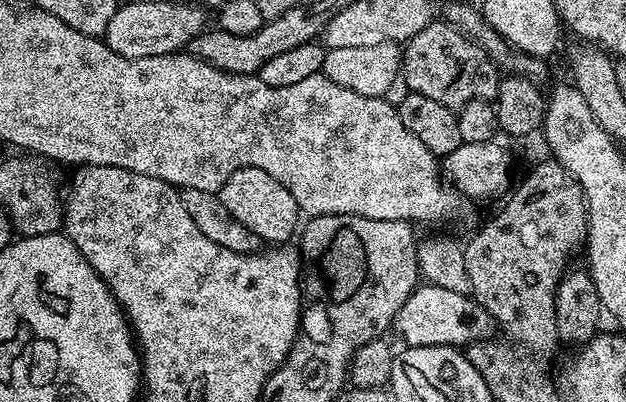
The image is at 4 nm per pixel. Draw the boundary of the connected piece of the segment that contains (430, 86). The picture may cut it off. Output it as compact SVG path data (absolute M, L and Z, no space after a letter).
M432 22L406 41L401 79L407 83L408 92L425 94L425 98L433 98L433 102L441 102L441 106L458 110L474 100L494 101L501 72L478 42L451 24Z

